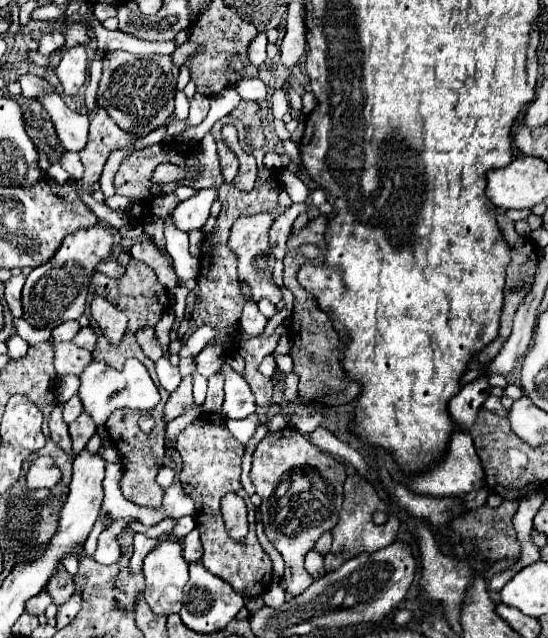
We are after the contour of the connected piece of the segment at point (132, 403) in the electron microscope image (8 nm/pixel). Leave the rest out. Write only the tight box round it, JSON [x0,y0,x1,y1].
[78,358,160,426]

